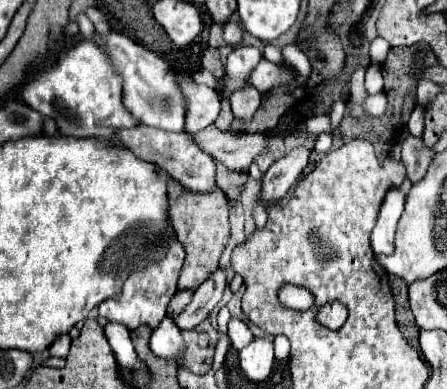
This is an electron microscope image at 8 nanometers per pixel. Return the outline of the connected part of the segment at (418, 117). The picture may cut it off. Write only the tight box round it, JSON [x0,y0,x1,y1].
[408,105,424,137]

